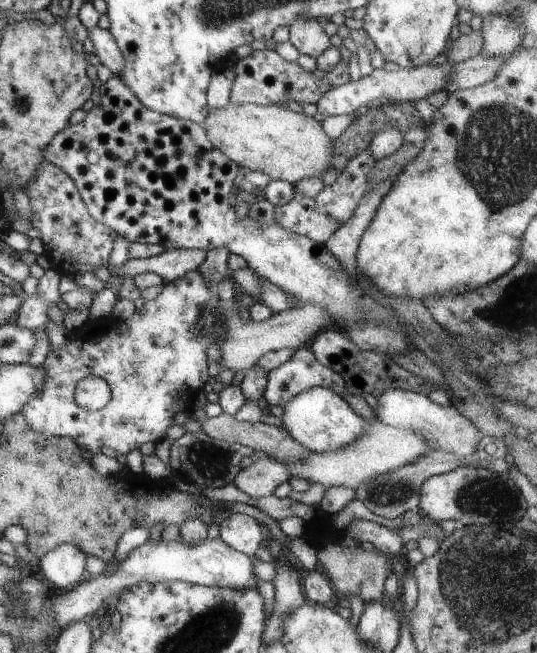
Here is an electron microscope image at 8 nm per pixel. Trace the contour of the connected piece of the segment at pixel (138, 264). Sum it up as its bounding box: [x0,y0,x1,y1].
[122,249,208,282]

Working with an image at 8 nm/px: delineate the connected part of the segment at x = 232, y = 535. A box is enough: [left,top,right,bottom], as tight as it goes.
[219,513,264,556]

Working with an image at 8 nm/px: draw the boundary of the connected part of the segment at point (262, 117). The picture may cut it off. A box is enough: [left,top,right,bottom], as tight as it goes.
[203,104,332,186]

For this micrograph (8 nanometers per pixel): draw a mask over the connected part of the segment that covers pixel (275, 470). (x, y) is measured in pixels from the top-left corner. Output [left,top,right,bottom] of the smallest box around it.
[233,451,291,498]

